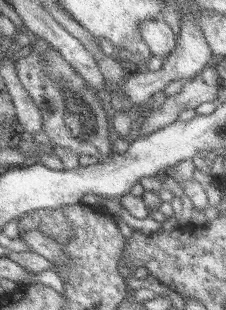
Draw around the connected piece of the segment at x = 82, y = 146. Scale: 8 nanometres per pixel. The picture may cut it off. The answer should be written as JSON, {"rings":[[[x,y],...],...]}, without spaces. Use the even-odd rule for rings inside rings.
{"rings":[[[35,35],[34,38],[36,42],[30,43],[34,51],[16,61],[16,76],[42,114],[42,132],[48,135],[51,147],[68,148],[79,157],[93,156],[99,160],[110,157],[113,155],[113,143],[108,132],[108,117],[98,96],[88,90],[86,82],[60,53],[41,38]]]}

